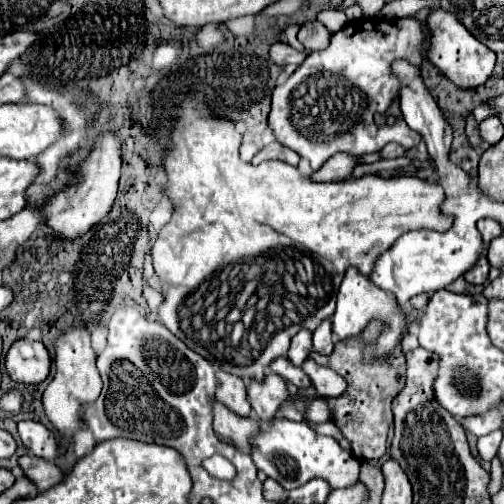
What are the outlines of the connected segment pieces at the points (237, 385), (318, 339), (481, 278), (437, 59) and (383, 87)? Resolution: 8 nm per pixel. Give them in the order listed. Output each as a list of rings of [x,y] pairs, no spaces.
[[[216,371],[216,401],[224,403],[228,409],[232,409],[236,415],[250,415],[252,407],[246,399],[246,385],[242,383],[240,377],[228,375],[226,371]]]
[[[324,319],[320,327],[314,331],[314,351],[318,351],[320,355],[330,355],[334,351],[330,319]]]
[[[480,257],[480,261],[464,275],[464,279],[468,283],[472,283],[472,285],[484,285],[486,279],[488,279],[488,269],[490,269],[488,259],[486,257]]]
[[[442,9],[432,11],[428,17],[428,27],[432,31],[428,57],[454,87],[476,89],[490,79],[490,75],[494,71],[494,63],[496,63],[496,53],[492,49],[488,49],[484,43],[476,41],[468,33],[468,29],[464,25],[460,25],[460,21],[454,13],[446,13]]]
[[[378,17],[378,21],[350,21],[332,35],[328,49],[310,53],[308,59],[282,85],[276,85],[268,117],[268,125],[274,131],[276,141],[308,159],[312,171],[320,169],[324,161],[340,151],[366,155],[380,151],[392,141],[406,149],[416,147],[422,137],[412,131],[404,119],[398,117],[392,127],[376,127],[374,113],[386,113],[400,95],[402,83],[392,73],[392,63],[404,59],[416,67],[422,67],[424,41],[426,27],[414,17],[396,21],[382,17]]]

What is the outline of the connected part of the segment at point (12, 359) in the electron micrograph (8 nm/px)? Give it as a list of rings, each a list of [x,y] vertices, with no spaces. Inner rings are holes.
[[[18,339],[6,355],[6,371],[12,381],[36,385],[50,373],[52,357],[42,341]]]

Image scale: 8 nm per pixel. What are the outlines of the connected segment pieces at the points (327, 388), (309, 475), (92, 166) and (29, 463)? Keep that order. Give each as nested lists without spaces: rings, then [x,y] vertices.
[[[306,359],[302,369],[306,371],[306,375],[312,379],[312,385],[316,387],[316,391],[324,397],[340,397],[344,393],[344,379],[340,379],[340,375],[336,375],[336,371],[316,365],[312,359]]]
[[[276,417],[268,423],[268,427],[260,429],[250,439],[250,449],[254,465],[288,491],[302,487],[314,477],[324,477],[332,489],[348,487],[358,481],[360,461],[350,451],[344,451],[336,439],[316,433],[310,425],[306,425],[306,421],[296,423],[284,417]]]
[[[104,133],[96,141],[82,169],[78,171],[78,179],[68,189],[54,195],[42,207],[42,215],[48,227],[64,239],[76,239],[84,235],[94,223],[102,221],[108,215],[118,191],[118,179],[120,179],[120,141],[112,133]]]
[[[24,455],[18,459],[18,465],[22,467],[24,475],[38,487],[38,491],[46,491],[46,489],[50,489],[62,481],[60,469],[54,463],[44,461],[40,457]]]

